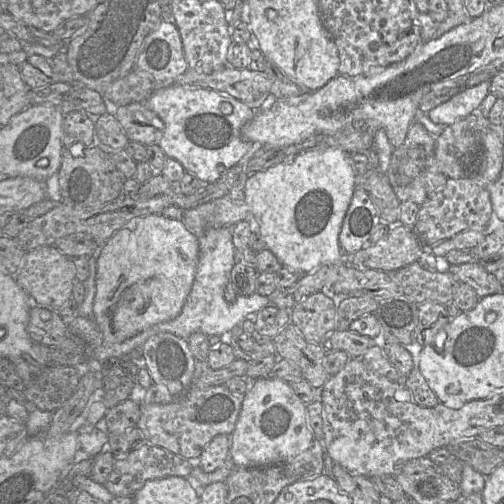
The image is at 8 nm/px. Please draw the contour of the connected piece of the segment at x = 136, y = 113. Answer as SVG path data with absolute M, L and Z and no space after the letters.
M145 101L118 106L116 119L121 124L129 141L146 146L159 144L163 132L163 121L147 106Z

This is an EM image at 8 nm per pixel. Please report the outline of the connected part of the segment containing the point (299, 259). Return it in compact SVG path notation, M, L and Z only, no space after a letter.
M327 138L325 142L303 149L289 163L255 172L244 185L245 201L250 215L258 221L262 241L283 266L301 275L347 261L340 249L339 234L356 187L356 176L351 155L340 147L328 145L328 141Z

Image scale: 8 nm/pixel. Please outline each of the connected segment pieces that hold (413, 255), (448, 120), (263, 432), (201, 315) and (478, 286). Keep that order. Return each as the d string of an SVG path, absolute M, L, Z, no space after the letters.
M399 221L388 225L394 226L385 237L374 244L365 246L364 265L366 268L391 273L419 261L420 257L422 257L423 245L413 229L401 225Z
M488 81L465 87L446 102L427 112L428 118L435 124L451 125L475 112L489 93Z
M261 377L246 393L232 432L230 455L234 466L259 467L293 460L310 446L313 434L308 427L306 406L300 401L290 385L278 378Z
M222 227L218 229L208 229L199 237L199 256L196 268L195 279L191 291L185 301L180 314L173 320L157 324L158 333L169 332L184 340L190 337L194 332L200 331L207 336L221 336L230 332L232 328L237 326L248 314L257 313L265 307L270 301L267 297L261 296L256 292L249 296L237 296L234 302L228 302L223 297L223 289L228 281L231 280L231 270L235 263L235 248L232 240L230 227Z
M481 263L448 266L447 271L458 281L469 285L480 298L503 293L499 278L493 273L488 273Z

